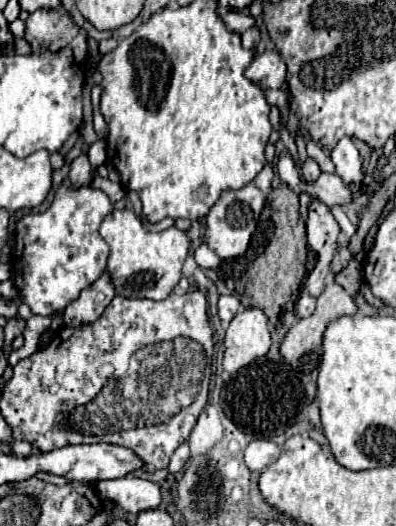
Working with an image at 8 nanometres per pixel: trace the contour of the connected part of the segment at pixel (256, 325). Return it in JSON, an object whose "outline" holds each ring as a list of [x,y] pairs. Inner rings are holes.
{"outline":[[[260,309],[240,311],[228,325],[224,337],[224,371],[236,373],[252,361],[264,357],[270,349],[268,319]]]}

